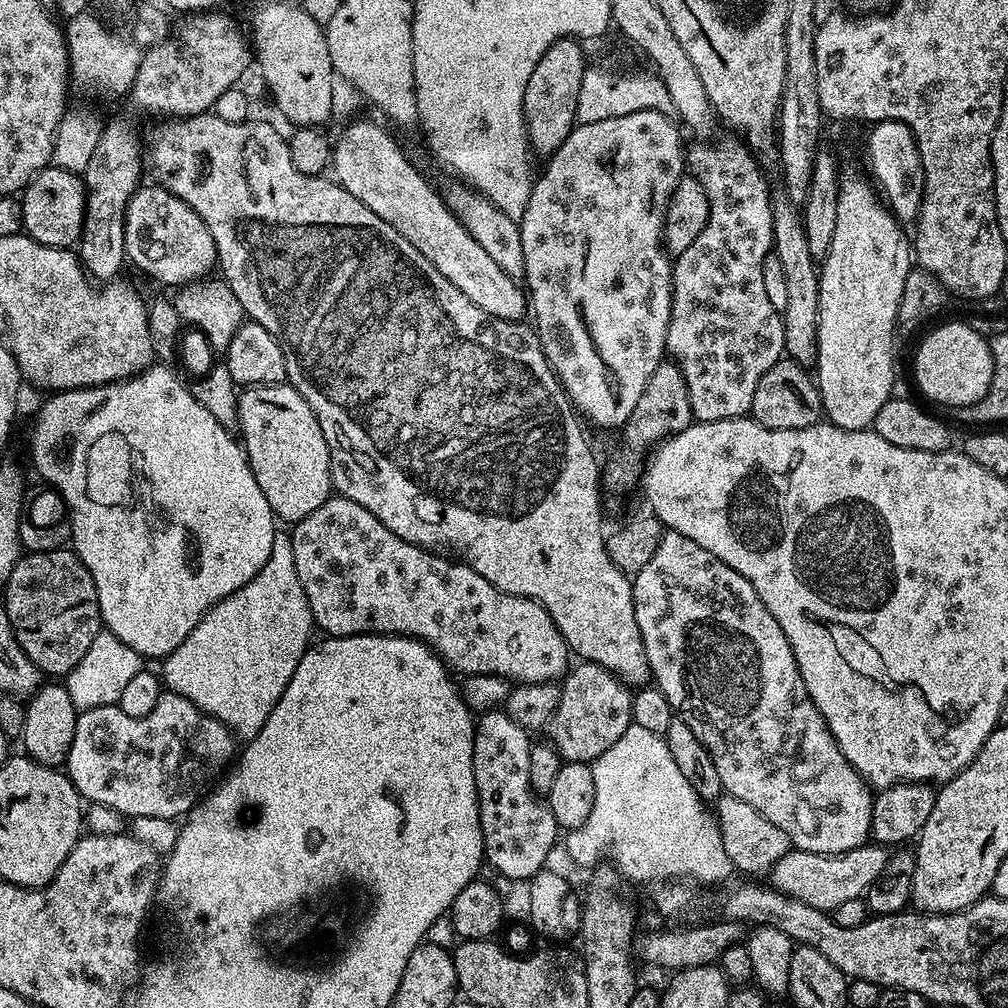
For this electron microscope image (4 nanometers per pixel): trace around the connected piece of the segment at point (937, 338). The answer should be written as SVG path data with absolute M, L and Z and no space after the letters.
M966 322L938 325L916 348L916 384L921 394L936 404L945 404L948 410L965 408L983 398L990 388L993 371L987 339L975 333Z

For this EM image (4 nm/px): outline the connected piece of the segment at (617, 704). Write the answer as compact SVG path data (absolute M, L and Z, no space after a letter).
M580 662L563 677L560 701L546 725L547 739L560 753L561 761L582 762L597 760L626 730L632 722L633 689L610 670L600 664Z

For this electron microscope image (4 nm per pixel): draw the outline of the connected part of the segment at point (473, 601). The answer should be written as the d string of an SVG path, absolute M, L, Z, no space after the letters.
M333 494L314 514L306 514L291 525L294 566L306 590L315 627L328 636L413 636L431 646L453 673L473 676L494 674L517 685L550 683L569 671L570 649L548 611L536 600L506 594L470 566L457 564L446 556L427 552L416 544L398 538L370 510Z

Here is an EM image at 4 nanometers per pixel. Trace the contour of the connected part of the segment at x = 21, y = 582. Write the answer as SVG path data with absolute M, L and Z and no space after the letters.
M67 547L21 555L16 561L14 570L10 570L10 578L2 585L2 592L4 592L2 607L10 618L10 626L22 650L45 677L66 677L78 666L78 662L82 661L82 656L89 650L95 636L102 631L94 578L86 570L83 562L76 557L75 551Z

